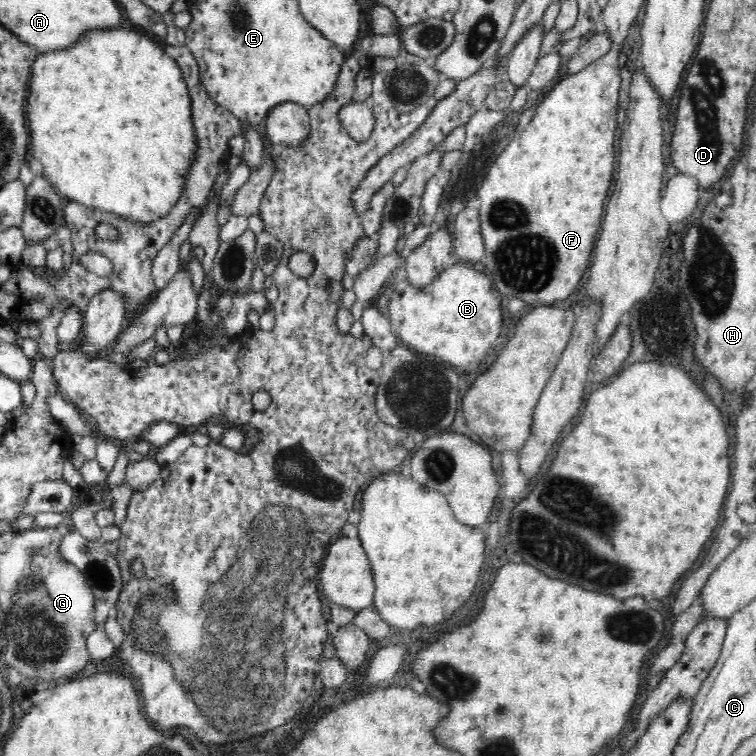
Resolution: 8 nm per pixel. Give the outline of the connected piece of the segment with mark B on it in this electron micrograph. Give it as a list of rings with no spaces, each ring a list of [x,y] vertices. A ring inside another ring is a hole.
[[[466,264],[448,265],[434,277],[433,281],[423,287],[410,283],[404,275],[399,277],[392,288],[387,317],[394,336],[401,339],[403,344],[418,353],[440,356],[442,360],[448,360],[456,366],[466,366],[472,360],[478,360],[480,356],[484,356],[502,326],[500,298],[492,288],[492,280],[486,274]]]

